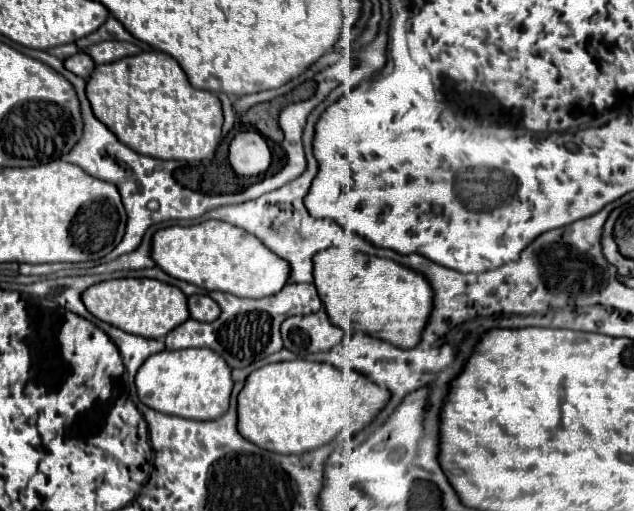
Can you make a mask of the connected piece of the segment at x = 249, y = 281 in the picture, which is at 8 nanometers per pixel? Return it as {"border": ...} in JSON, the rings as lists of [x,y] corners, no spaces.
{"border":[[[205,220],[193,226],[161,228],[151,244],[153,262],[169,276],[191,282],[205,290],[221,290],[239,298],[265,298],[279,292],[289,278],[289,266],[277,260],[249,232],[219,220]]]}

